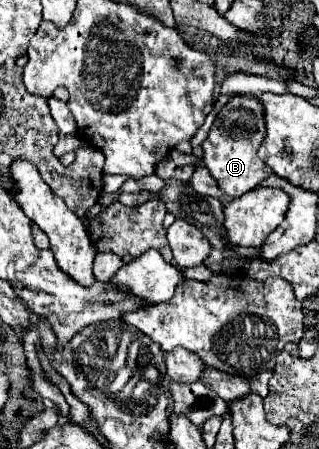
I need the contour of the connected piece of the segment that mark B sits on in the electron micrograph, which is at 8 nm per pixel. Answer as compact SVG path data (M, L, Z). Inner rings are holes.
M236 96L216 114L208 138L202 142L204 150L202 160L210 176L216 180L218 188L226 196L240 198L242 194L258 188L260 182L272 174L272 170L262 160L258 160L258 148L264 136L266 136L264 114L262 104L258 102L256 96Z

